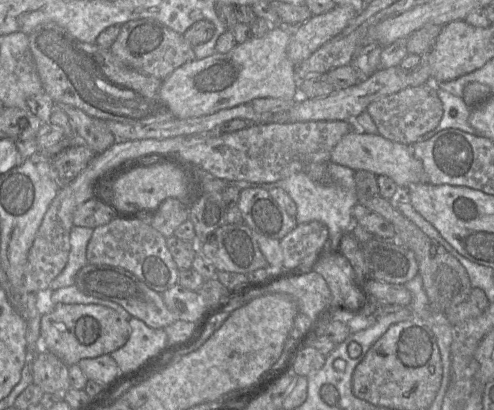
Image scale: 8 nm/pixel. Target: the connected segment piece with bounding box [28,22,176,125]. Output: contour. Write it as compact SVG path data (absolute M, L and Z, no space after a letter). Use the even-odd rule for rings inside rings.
M45 22L38 25L28 34L28 39L43 90L55 104L68 104L92 117L130 124L144 125L166 122L176 118L159 96L163 80L127 67L113 56L110 49L103 49L96 43L81 42L55 22Z

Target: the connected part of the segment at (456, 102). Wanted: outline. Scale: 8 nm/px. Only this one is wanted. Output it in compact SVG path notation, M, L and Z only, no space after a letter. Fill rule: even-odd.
M438 89L438 96L443 106L441 121L435 129L422 135L418 141L428 140L445 129L459 129L470 134L477 134L477 131L469 124L471 108L466 105L463 98L443 89Z

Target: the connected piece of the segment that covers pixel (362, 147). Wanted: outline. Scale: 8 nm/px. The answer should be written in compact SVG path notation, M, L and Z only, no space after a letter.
M357 129L352 130L343 136L333 148L330 160L354 171L366 170L376 176L388 176L403 189L408 189L412 184L429 183L423 164L415 157L412 145L388 140L380 134L368 134Z

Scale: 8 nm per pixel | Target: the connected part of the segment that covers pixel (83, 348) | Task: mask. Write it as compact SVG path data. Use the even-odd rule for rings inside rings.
M55 304L53 310L41 318L42 350L50 351L68 366L81 359L112 353L127 342L129 335L129 321L100 304Z

